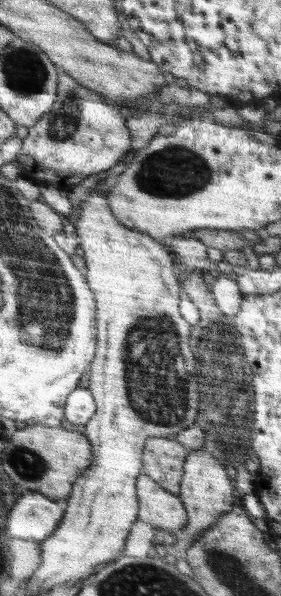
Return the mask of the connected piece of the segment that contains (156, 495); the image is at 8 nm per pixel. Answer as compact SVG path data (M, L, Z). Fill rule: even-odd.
M146 475L138 478L136 493L139 498L140 521L168 532L184 528L188 516L179 495L166 491Z

